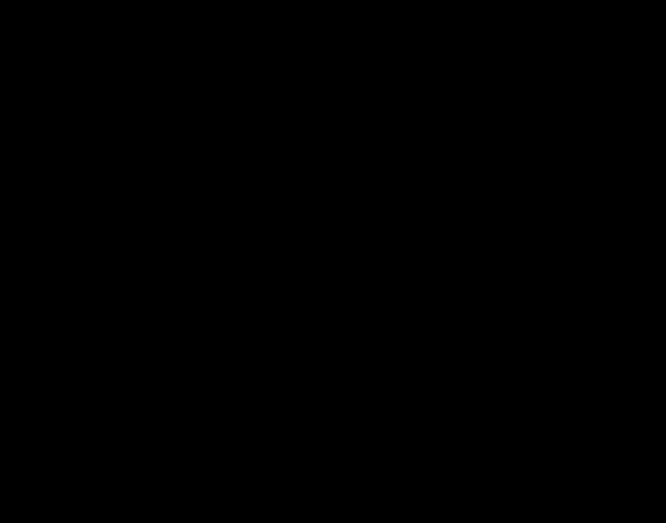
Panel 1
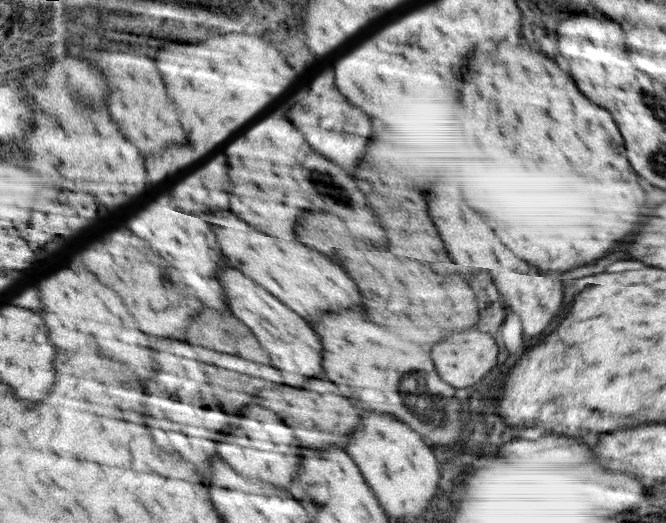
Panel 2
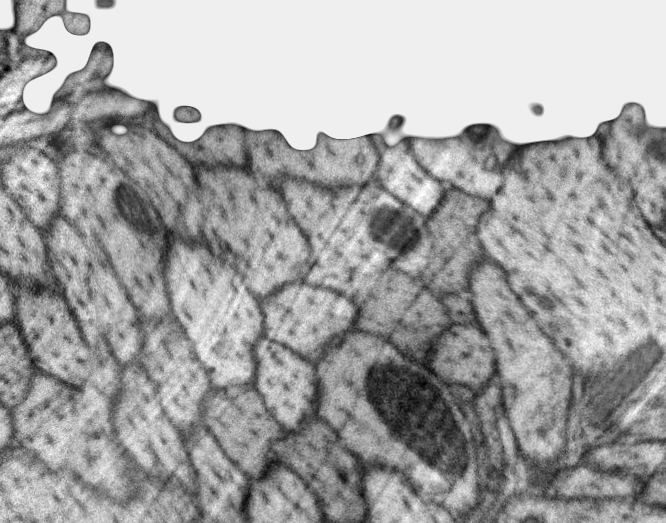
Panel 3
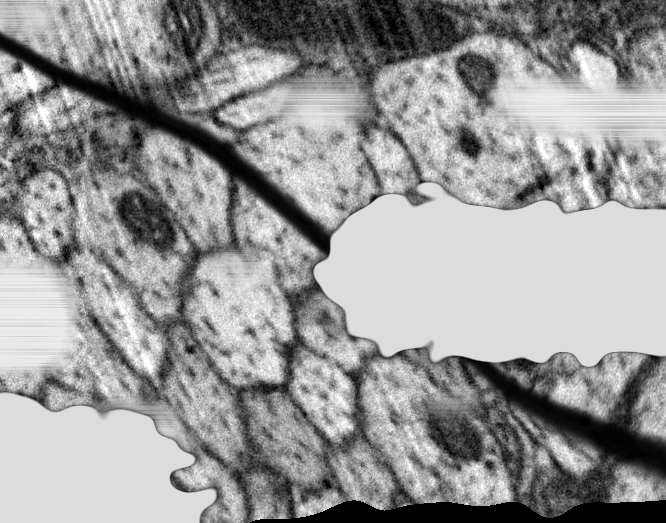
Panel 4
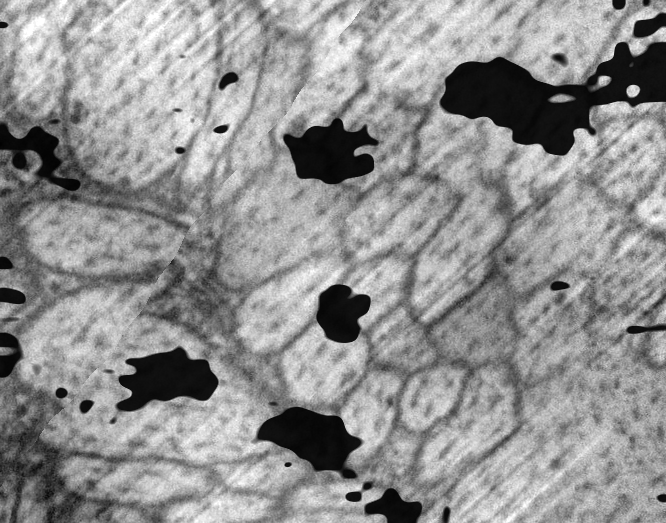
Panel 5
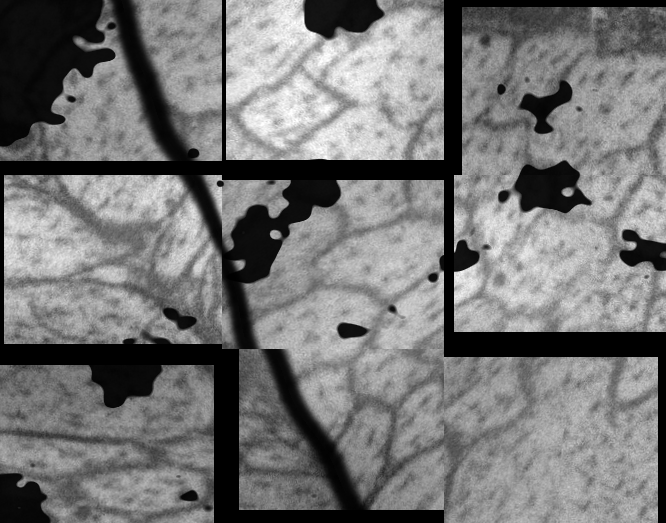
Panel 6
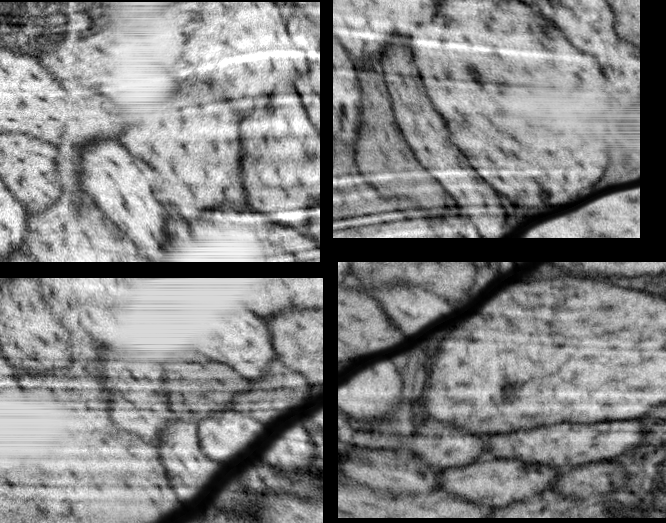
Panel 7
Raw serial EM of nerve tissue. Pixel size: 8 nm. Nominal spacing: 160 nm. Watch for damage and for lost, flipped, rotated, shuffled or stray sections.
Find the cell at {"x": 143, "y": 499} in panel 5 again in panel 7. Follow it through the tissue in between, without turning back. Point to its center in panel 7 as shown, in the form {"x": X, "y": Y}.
{"x": 564, "y": 447}

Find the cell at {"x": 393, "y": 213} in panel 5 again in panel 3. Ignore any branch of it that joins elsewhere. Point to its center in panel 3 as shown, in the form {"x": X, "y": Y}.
{"x": 312, "y": 318}

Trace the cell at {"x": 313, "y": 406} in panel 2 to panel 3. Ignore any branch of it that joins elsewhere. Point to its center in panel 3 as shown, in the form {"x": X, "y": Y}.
{"x": 316, "y": 450}

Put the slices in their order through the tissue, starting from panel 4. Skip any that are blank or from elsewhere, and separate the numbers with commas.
4, 3, 2, 6, 7, 5

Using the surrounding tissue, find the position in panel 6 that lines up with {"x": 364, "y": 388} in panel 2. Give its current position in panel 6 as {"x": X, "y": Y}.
{"x": 320, "y": 372}

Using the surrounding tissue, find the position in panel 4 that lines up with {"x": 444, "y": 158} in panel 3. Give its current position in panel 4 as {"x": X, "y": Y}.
{"x": 440, "y": 176}

